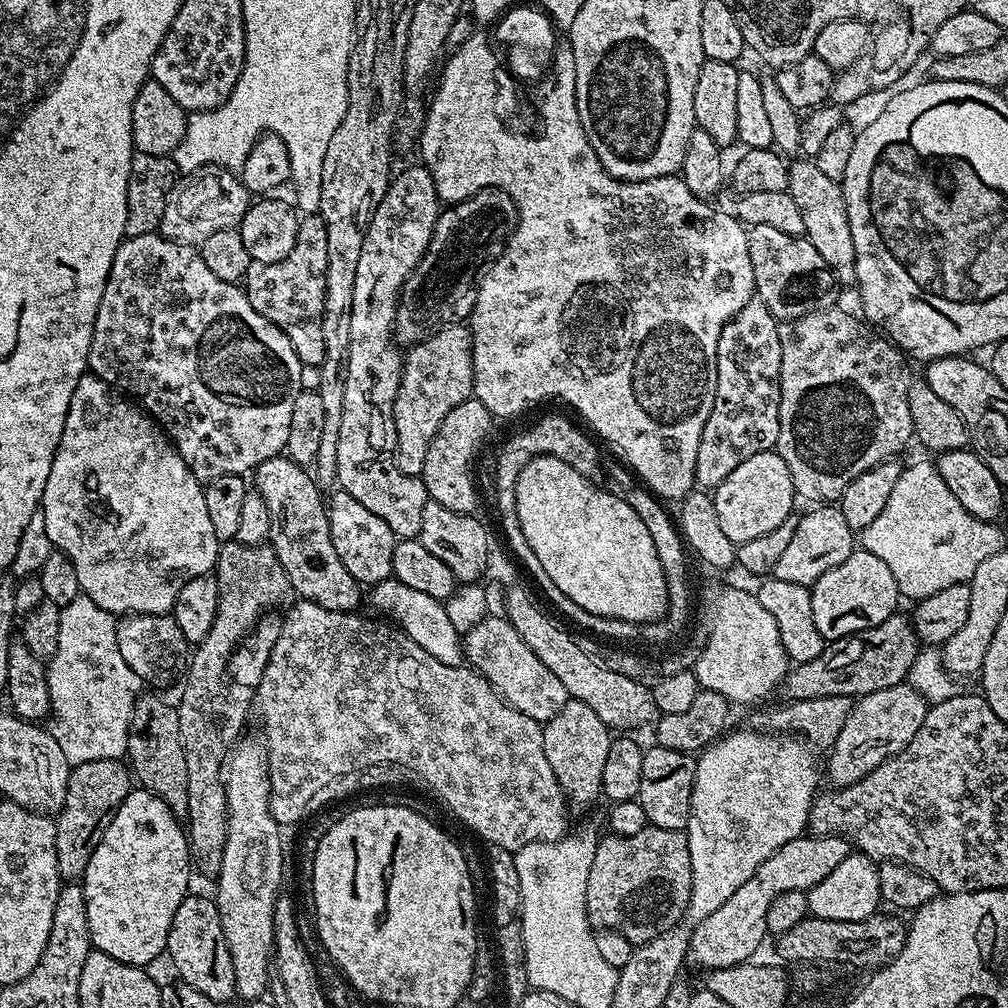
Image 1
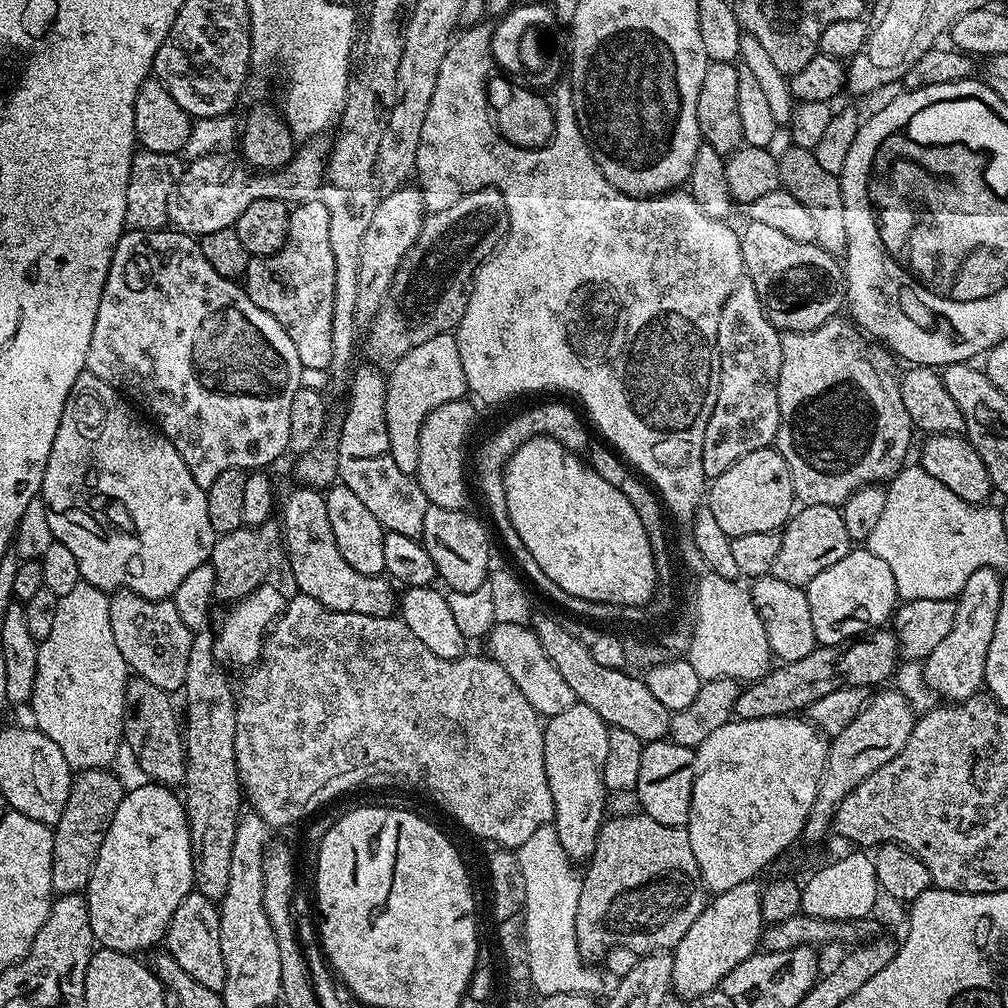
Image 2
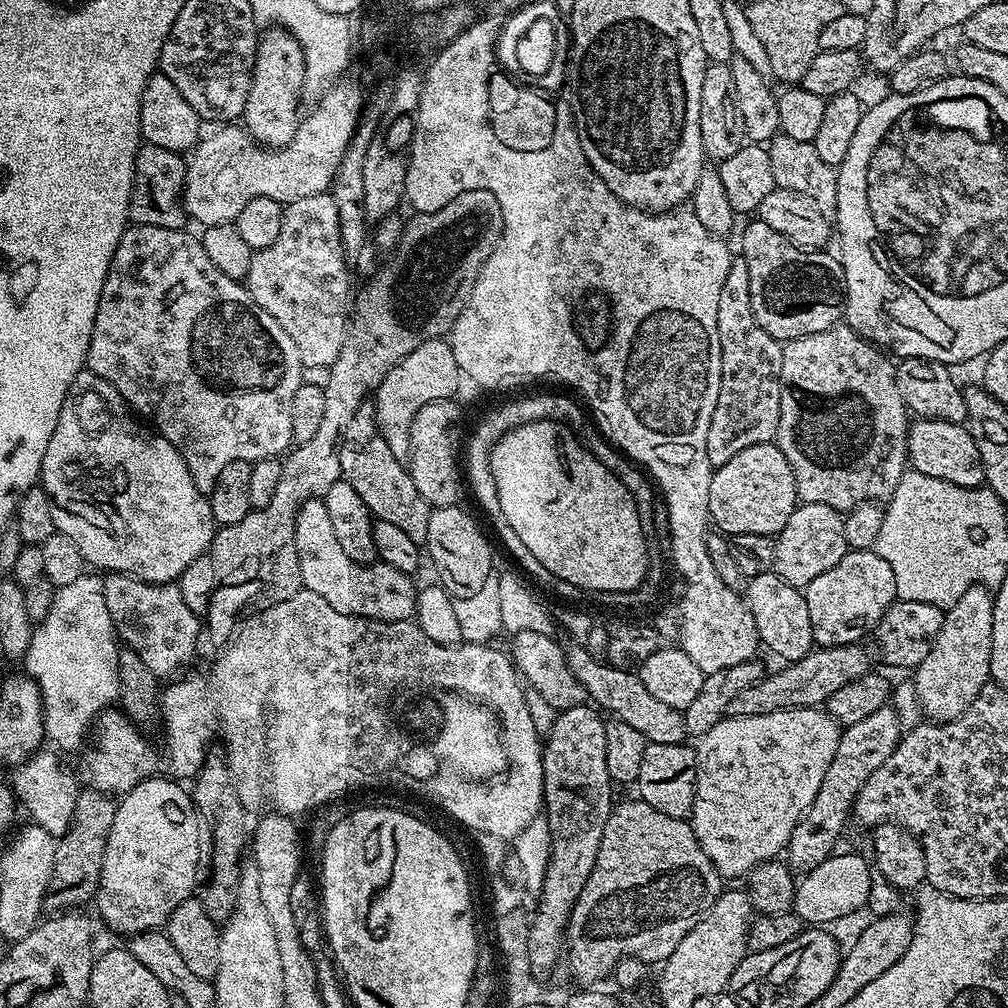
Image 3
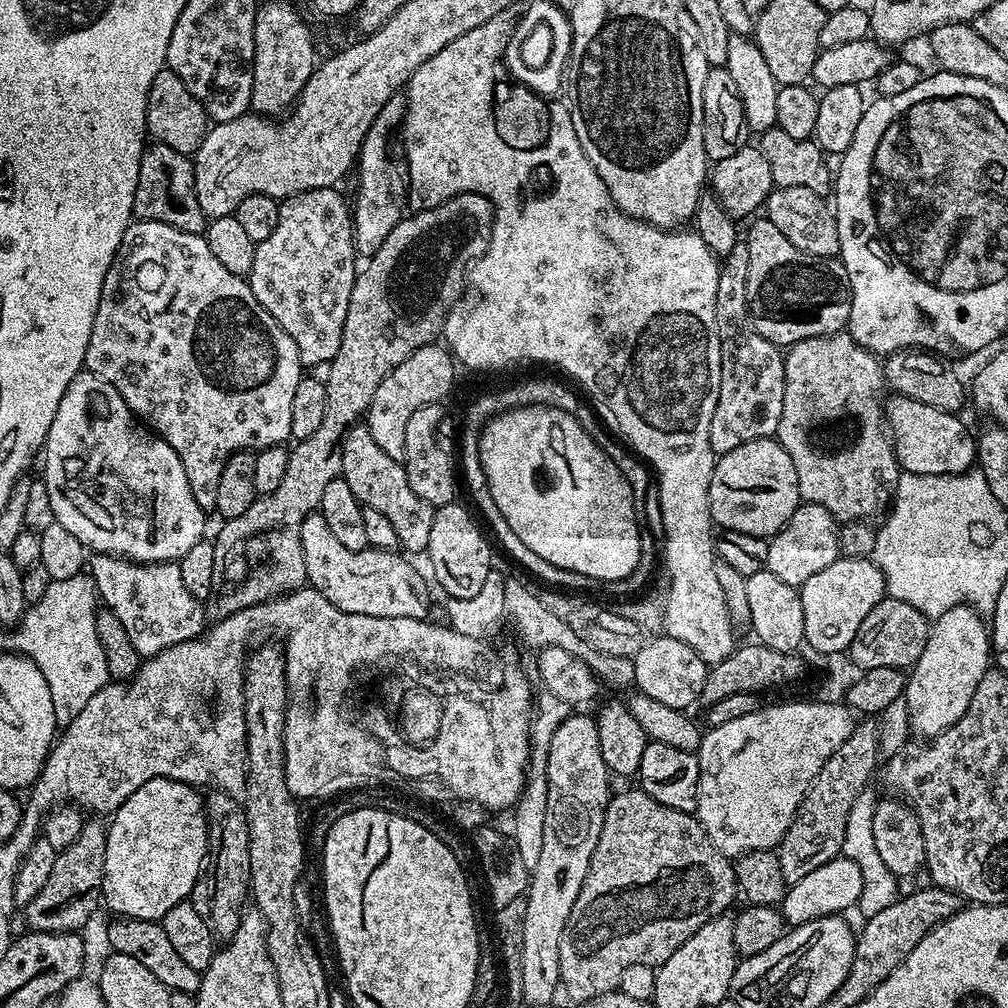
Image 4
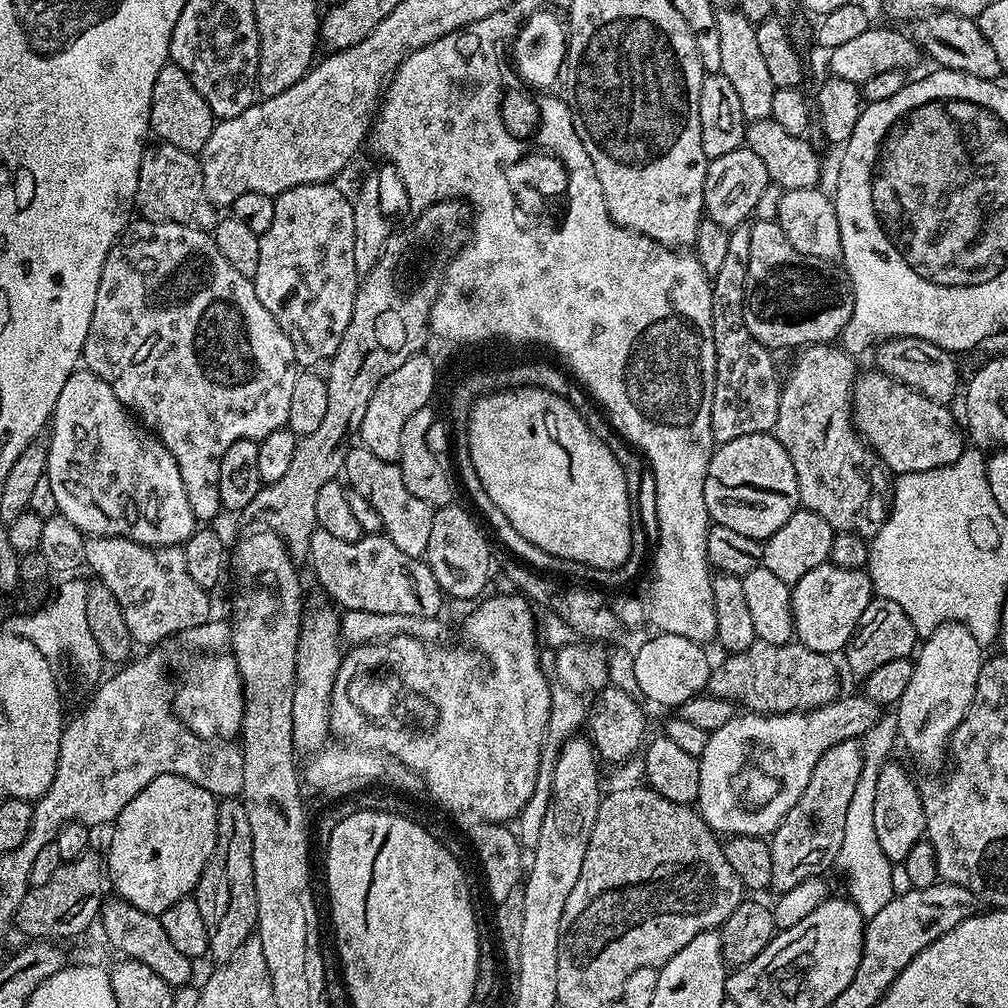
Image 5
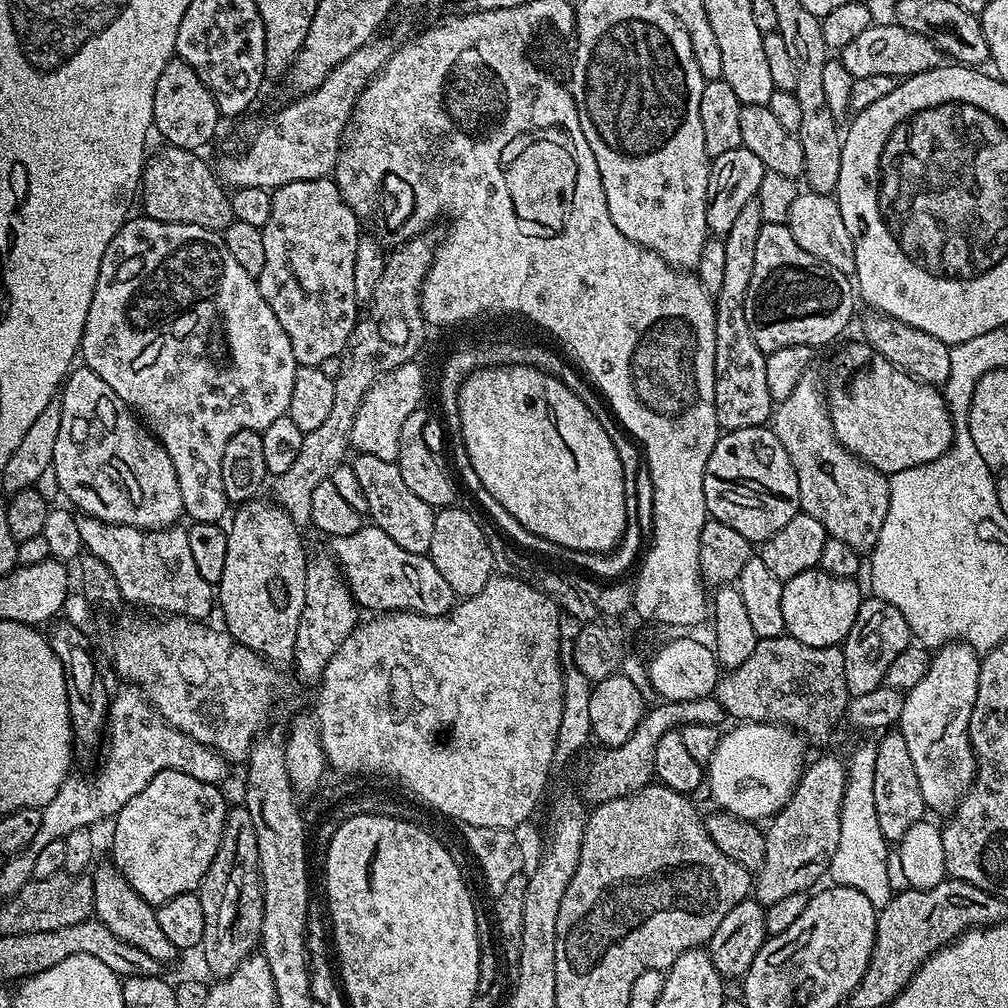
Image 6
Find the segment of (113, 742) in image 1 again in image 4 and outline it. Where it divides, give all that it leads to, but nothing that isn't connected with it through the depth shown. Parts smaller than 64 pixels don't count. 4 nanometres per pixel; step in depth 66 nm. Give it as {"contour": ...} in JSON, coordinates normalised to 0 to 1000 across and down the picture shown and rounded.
{"contour":[[[87,569],[52,575],[50,581],[46,581],[46,589],[42,589],[39,597],[31,600],[19,619],[11,624],[7,642],[28,651],[34,661],[42,665],[42,673],[46,673],[46,681],[50,681],[50,692],[54,692],[57,719],[67,719],[85,696],[109,677],[105,649],[101,637],[97,637],[96,606],[95,581]]]}

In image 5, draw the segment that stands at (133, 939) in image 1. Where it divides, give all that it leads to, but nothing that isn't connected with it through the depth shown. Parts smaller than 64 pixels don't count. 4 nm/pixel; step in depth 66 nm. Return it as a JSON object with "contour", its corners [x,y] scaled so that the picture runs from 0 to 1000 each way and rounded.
{"contour":[[[161,768],[146,778],[131,795],[117,808],[110,822],[111,834],[107,837],[107,853],[105,849],[105,865],[109,877],[115,880],[114,888],[124,893],[137,903],[145,903],[145,907],[159,909],[173,895],[189,890],[210,849],[214,837],[216,841],[216,792],[208,788],[208,784],[200,784],[200,780],[192,780],[180,770]]]}

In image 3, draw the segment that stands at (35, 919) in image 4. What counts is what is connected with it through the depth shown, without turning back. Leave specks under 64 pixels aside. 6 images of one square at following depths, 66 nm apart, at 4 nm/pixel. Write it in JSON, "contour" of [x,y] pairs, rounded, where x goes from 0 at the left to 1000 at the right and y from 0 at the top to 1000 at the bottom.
{"contour":[[[84,781],[73,800],[73,812],[64,829],[56,834],[56,858],[48,888],[44,890],[43,904],[59,907],[68,903],[82,902],[82,897],[92,892],[99,877],[101,851],[105,847],[105,835],[109,819],[113,819],[116,795],[106,786]]]}

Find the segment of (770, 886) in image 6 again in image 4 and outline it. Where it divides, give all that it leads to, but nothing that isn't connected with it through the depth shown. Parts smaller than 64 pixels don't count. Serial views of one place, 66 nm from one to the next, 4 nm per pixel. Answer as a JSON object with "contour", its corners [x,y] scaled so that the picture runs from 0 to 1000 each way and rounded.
{"contour":[[[865,716],[850,717],[843,732],[839,732],[839,736],[835,736],[835,740],[831,740],[831,744],[827,744],[825,751],[815,760],[812,772],[799,788],[790,811],[774,832],[772,848],[776,855],[776,871],[783,877],[792,875],[792,871],[812,863],[812,859],[828,853],[836,846],[843,800],[847,800],[847,792],[862,781],[861,773],[869,757],[874,757],[874,754],[872,721]]]}

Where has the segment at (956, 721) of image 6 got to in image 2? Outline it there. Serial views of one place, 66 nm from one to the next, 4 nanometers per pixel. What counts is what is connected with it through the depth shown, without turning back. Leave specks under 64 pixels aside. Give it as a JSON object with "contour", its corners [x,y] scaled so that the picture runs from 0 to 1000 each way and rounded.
{"contour":[[[971,563],[958,573],[958,581],[954,581],[948,595],[948,612],[946,621],[942,621],[942,629],[938,629],[938,633],[935,633],[935,637],[931,637],[915,656],[919,677],[938,695],[960,694],[976,683],[978,653],[986,633],[986,617],[990,617],[990,601],[997,579],[992,571],[989,564]]]}

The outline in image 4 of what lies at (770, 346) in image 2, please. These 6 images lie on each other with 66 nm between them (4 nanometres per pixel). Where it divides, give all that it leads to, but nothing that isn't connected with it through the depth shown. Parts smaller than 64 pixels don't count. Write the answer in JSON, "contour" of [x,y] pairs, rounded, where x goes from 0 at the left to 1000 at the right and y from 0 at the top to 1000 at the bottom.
{"contour":[[[732,240],[728,248],[724,248],[724,252],[717,255],[712,272],[710,318],[714,336],[714,382],[712,383],[712,403],[708,403],[708,415],[704,415],[704,442],[711,453],[718,452],[731,442],[736,442],[736,438],[769,434],[776,415],[779,350],[771,342],[756,335],[752,327],[748,327],[746,316],[742,313],[740,272],[744,272],[744,248],[741,241]]]}

